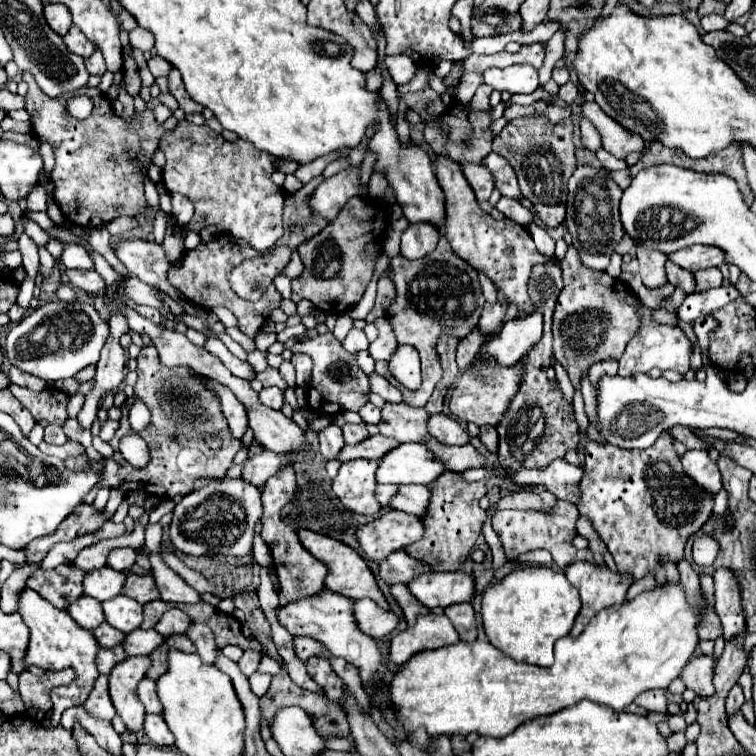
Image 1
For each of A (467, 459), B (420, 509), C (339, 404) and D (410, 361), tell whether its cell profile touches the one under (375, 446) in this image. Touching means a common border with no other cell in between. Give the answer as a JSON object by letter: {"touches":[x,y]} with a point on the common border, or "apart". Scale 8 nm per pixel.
{"A":"apart","B":"apart","C":"apart","D":"apart"}

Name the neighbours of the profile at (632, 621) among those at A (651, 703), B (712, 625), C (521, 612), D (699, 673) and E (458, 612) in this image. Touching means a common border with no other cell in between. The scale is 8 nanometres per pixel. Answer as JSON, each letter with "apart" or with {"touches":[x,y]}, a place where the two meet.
{"A":{"touches":[648,690]},"B":{"touches":[699,623]},"C":{"touches":[528,662]},"D":{"touches":[686,664]},"E":{"touches":[468,642]}}

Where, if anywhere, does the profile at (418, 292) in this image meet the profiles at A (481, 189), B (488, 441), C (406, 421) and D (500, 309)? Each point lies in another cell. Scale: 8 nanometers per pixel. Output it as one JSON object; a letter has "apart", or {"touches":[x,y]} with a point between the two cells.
{"A":"apart","B":"apart","C":{"touches":[412,406]},"D":{"touches":[481,313]}}

